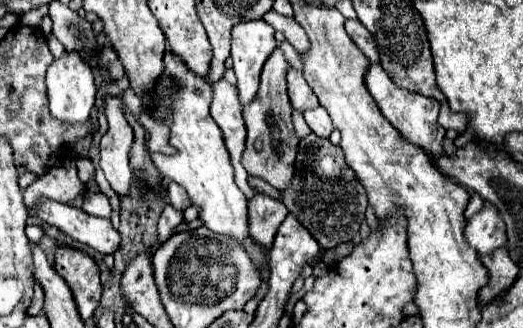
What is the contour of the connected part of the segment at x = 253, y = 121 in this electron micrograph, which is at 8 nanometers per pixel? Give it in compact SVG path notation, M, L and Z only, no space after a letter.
M277 47L263 67L261 85L257 95L253 97L253 103L247 103L243 107L243 119L247 127L247 147L241 163L249 175L257 175L265 179L277 191L283 191L293 179L293 163L295 163L297 143L299 143L299 139L293 133L295 129L291 125L293 109L287 97L287 83L285 83L287 69L289 69L289 63L285 61L283 53Z

